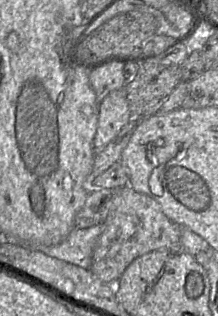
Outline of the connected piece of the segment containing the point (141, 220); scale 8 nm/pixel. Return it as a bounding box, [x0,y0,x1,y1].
[89,185,181,284]

